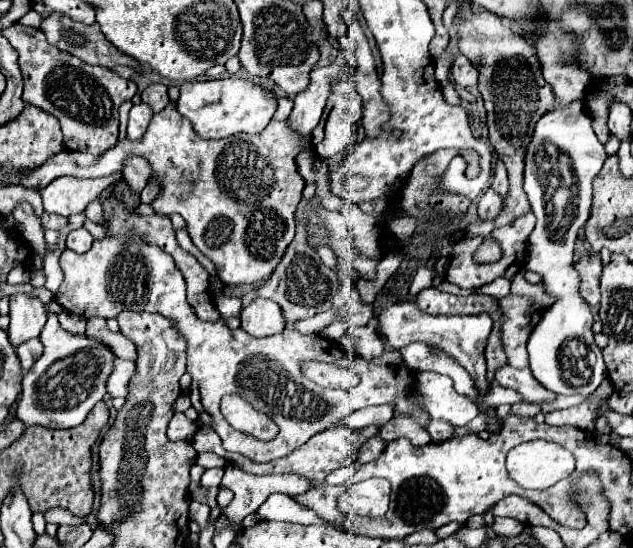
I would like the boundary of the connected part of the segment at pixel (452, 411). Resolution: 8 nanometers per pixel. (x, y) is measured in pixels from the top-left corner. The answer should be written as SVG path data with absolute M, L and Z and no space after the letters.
M420 373L416 387L424 397L424 409L432 419L442 419L460 427L476 417L476 405L454 391L450 377L440 373Z

